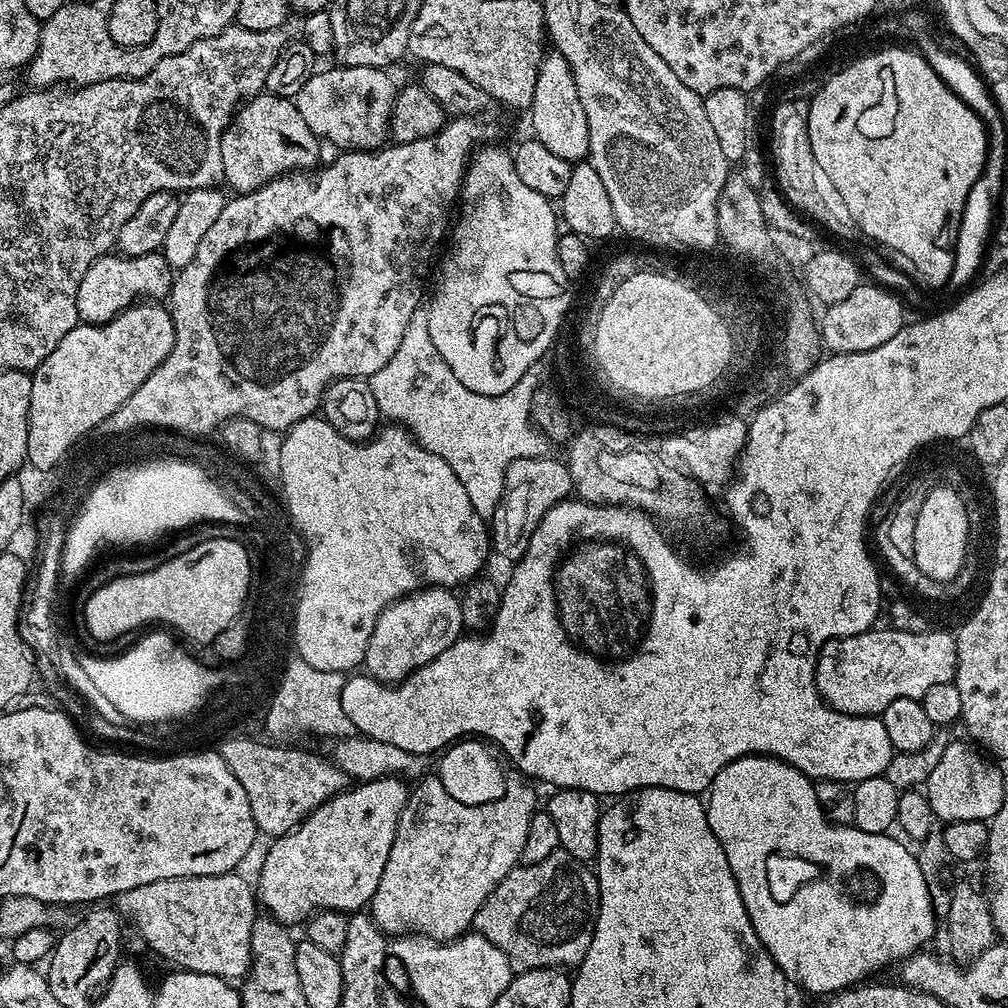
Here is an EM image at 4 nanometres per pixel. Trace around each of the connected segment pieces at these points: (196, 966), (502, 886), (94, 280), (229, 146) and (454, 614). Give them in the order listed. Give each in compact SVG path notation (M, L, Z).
M234 871L209 876L162 878L162 882L150 882L147 886L134 886L134 890L126 890L115 897L114 907L125 921L133 920L136 923L135 935L142 937L149 949L153 948L177 969L240 982L252 967L252 927L258 915L253 885L249 881L247 884L240 875L239 871Z
M557 850L542 862L512 868L482 902L474 928L506 954L513 969L578 966L590 950L599 909L595 871L569 852Z
M160 250L137 257L119 254L99 256L90 270L86 270L82 286L78 286L78 314L83 323L105 324L137 302L163 301L171 293L173 279L174 269Z
M271 94L254 96L244 101L238 114L233 116L232 123L222 134L223 183L229 184L234 190L233 193L243 194L258 190L263 184L275 180L277 176L315 169L316 159L320 156L320 147L321 141L310 130L310 126L306 126L306 118L298 114L295 103L289 97Z
M421 588L394 601L378 618L366 646L363 671L381 684L399 685L414 670L434 662L464 631L460 596L450 588Z

